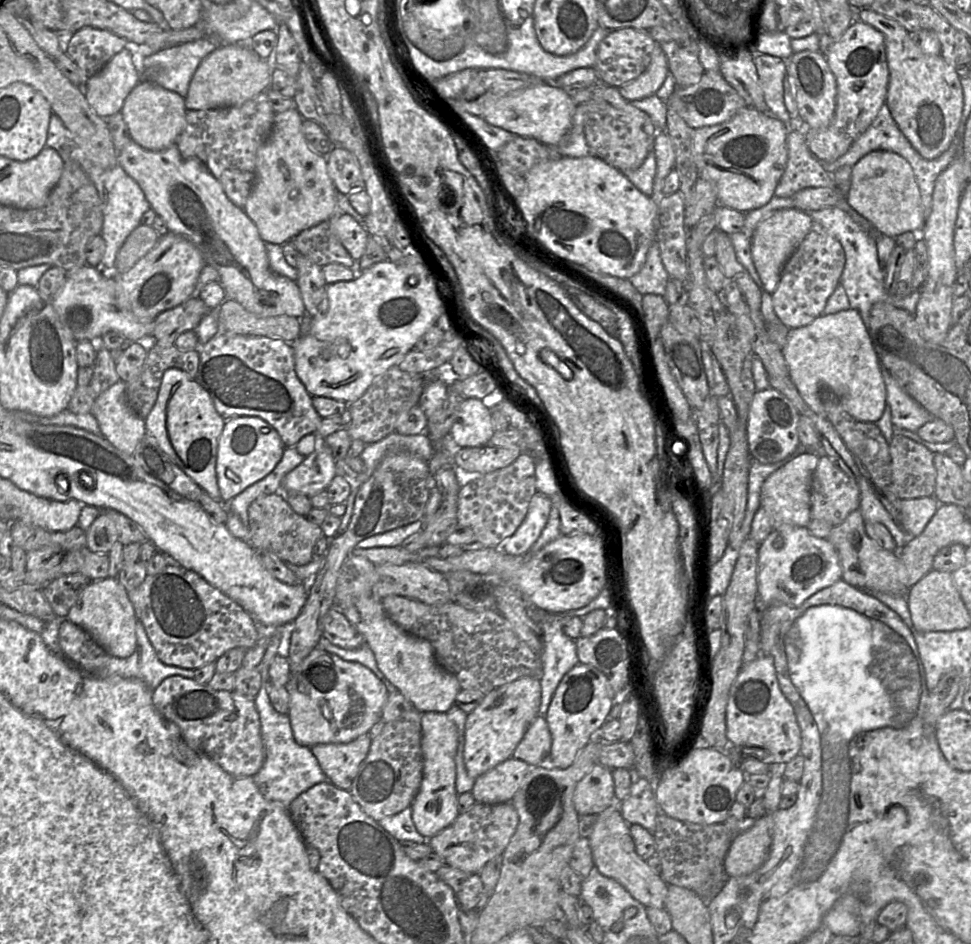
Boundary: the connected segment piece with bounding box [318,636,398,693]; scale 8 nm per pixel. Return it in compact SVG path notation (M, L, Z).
M322 636L319 639L318 647L329 653L339 656L343 660L358 662L366 666L375 674L377 678L383 682L388 693L398 690L378 669L374 653L366 642L357 649L349 650L332 644L329 640Z

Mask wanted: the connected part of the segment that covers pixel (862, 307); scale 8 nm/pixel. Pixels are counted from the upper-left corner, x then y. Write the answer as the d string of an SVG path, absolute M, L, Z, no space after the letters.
M837 207L804 212L807 212L814 223L819 224L841 244L845 253L845 266L840 277L840 284L846 291L850 307L859 312L868 330L870 324L870 310L876 302L888 301L896 307L903 308L915 314L918 301L920 300L920 289L913 290L905 297L897 297L888 294L884 285L885 271L881 269L879 264L874 233L861 228L853 221L848 212Z

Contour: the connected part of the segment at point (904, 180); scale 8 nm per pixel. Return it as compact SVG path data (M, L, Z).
M876 150L863 156L853 167L846 201L866 218L878 234L896 238L905 232L922 232L926 216L911 165L900 155Z

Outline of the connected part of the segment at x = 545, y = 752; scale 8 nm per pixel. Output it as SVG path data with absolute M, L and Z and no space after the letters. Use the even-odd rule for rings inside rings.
M537 716L513 752L516 759L531 766L539 765L550 755L552 737L545 717Z

